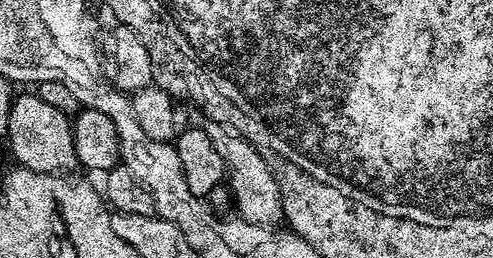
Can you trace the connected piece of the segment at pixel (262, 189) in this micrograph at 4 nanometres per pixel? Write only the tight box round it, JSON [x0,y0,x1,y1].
[201,118,283,226]

